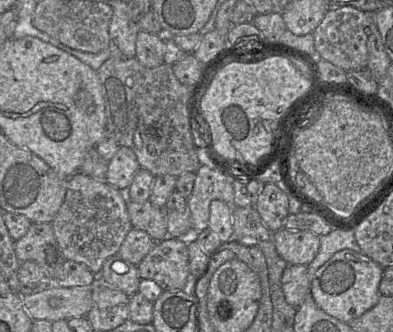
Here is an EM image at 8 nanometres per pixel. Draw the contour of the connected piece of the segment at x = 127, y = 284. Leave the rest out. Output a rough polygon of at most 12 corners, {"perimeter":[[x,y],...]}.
{"perimeter":[[119,254],[98,277],[129,297],[138,292],[138,268]]}

